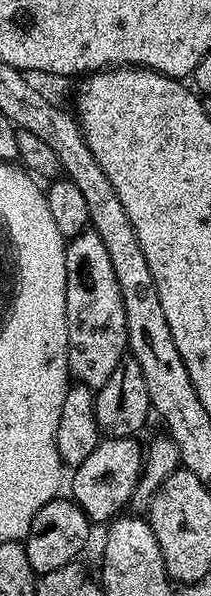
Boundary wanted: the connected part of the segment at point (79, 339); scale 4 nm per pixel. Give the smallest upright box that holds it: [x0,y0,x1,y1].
[65,231,129,390]

